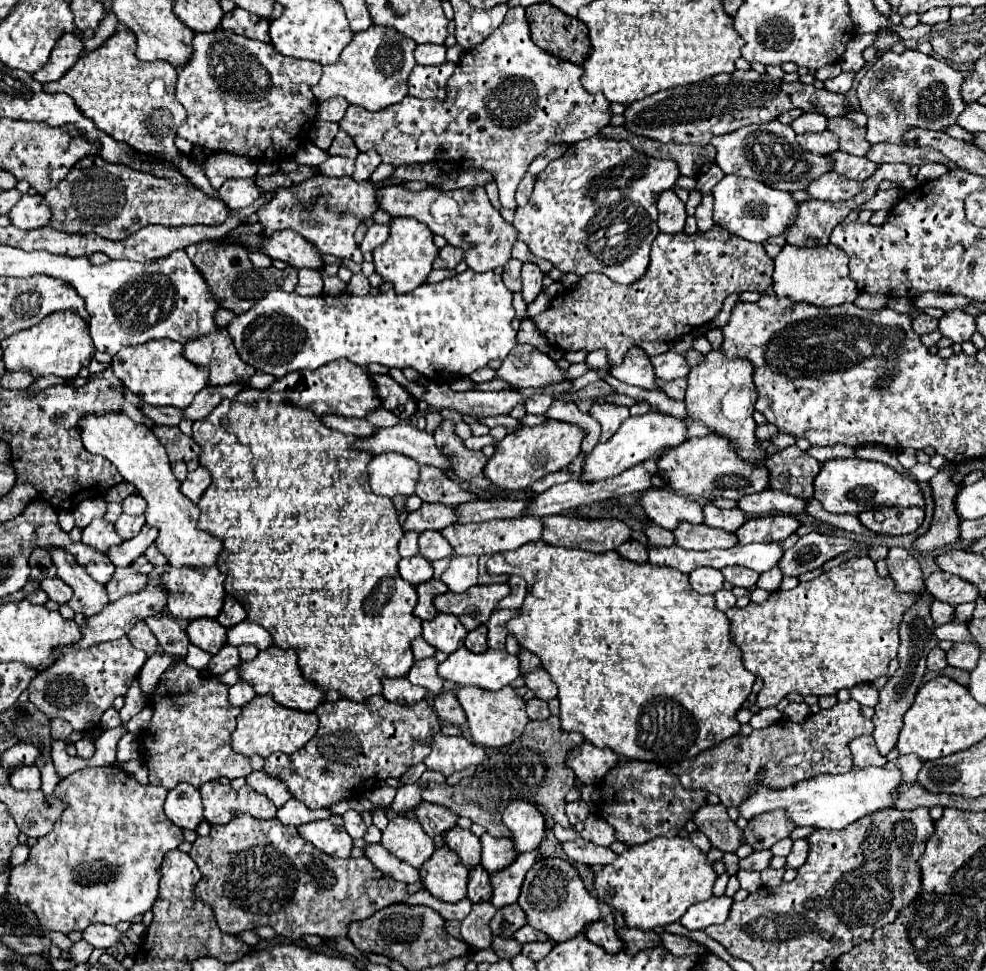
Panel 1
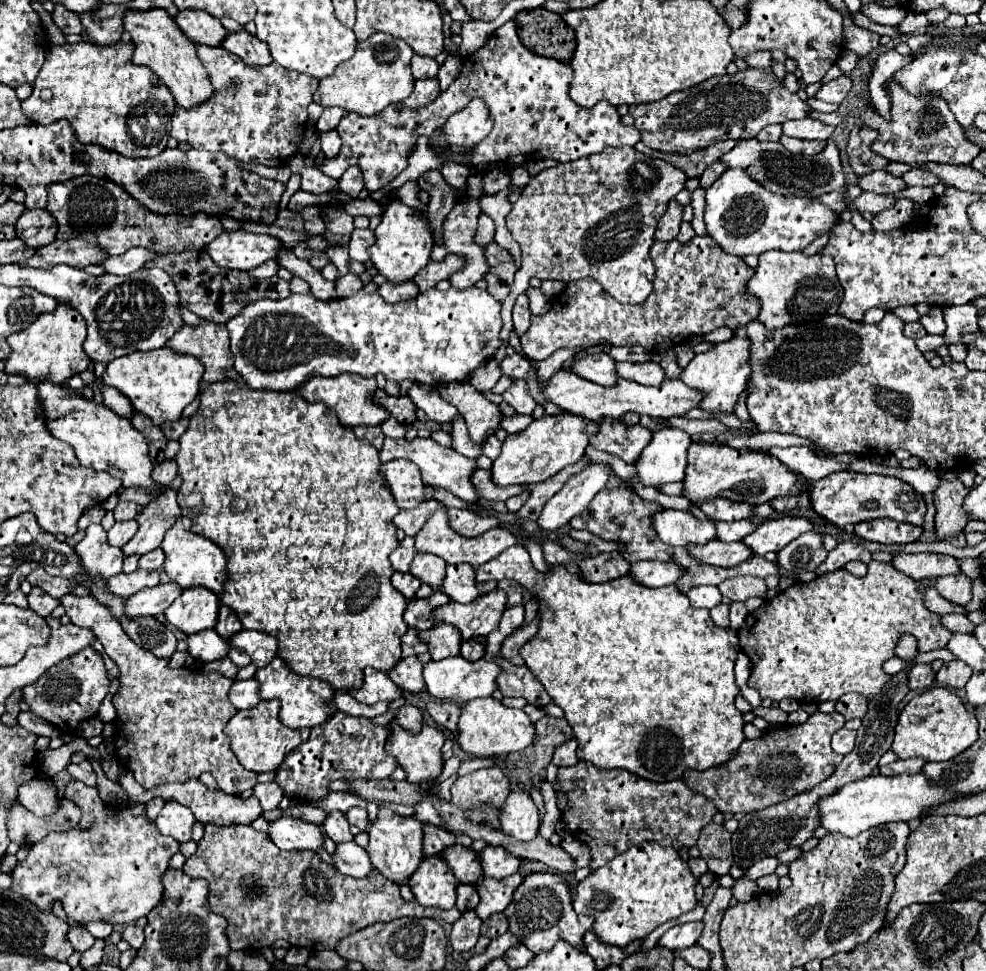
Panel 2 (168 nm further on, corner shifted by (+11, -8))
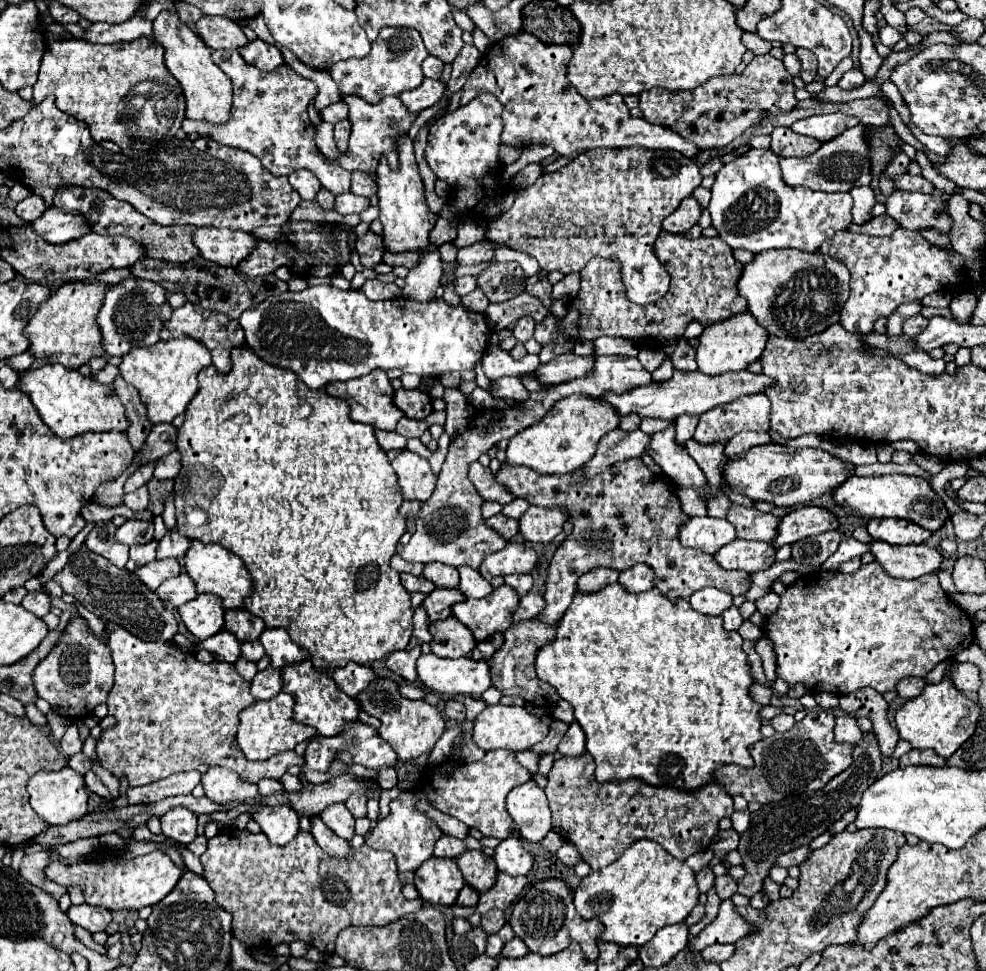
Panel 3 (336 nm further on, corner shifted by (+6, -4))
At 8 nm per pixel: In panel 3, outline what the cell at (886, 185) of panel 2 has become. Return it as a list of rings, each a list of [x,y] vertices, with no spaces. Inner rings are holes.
[[[901,174],[893,178],[893,184],[897,190],[909,190],[909,192],[931,192],[933,184],[927,182],[923,176],[911,176],[911,174]]]

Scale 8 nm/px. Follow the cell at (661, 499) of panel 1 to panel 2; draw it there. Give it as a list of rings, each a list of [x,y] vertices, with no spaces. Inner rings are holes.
[[[664,510],[654,516],[654,530],[670,546],[708,544],[716,540],[716,526],[710,520],[698,520],[690,512]]]

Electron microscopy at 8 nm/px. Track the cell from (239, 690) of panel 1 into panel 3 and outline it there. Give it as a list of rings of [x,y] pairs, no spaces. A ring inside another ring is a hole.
[[[267,668],[263,672],[257,672],[251,680],[251,696],[255,700],[271,700],[281,692],[281,670],[279,668]]]

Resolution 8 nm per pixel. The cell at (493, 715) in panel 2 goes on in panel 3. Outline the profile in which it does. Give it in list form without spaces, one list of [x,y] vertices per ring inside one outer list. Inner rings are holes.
[[[503,704],[487,706],[473,720],[473,742],[483,750],[495,750],[495,748],[505,748],[511,752],[529,750],[533,744],[541,742],[547,736],[547,732],[549,726],[541,718],[529,714],[523,706],[503,706]]]

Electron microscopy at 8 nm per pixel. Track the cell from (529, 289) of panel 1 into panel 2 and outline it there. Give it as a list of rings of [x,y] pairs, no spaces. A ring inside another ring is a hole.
[[[520,294],[518,300],[516,300],[516,306],[514,306],[514,332],[518,336],[526,334],[526,330],[530,328],[530,308],[528,308],[528,296],[526,294]]]

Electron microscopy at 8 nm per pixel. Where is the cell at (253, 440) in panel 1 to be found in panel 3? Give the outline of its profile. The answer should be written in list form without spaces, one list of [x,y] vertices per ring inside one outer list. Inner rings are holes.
[[[247,346],[241,348],[241,352],[233,352],[231,362],[233,368],[229,374],[219,374],[213,366],[199,372],[199,392],[185,410],[187,416],[177,436],[177,450],[181,444],[179,452],[183,456],[181,472],[175,478],[177,530],[187,538],[199,536],[203,542],[217,542],[233,554],[239,554],[253,580],[253,592],[245,598],[245,608],[259,616],[267,628],[287,628],[295,644],[307,650],[313,666],[319,672],[341,668],[349,662],[369,666],[391,652],[405,650],[413,632],[413,610],[409,592],[403,588],[399,574],[389,568],[389,560],[397,552],[399,538],[405,534],[405,520],[397,512],[403,504],[403,496],[397,488],[397,474],[391,468],[385,450],[377,448],[375,428],[349,420],[349,404],[345,400],[329,396],[323,390],[309,392],[309,388],[305,388],[305,384],[293,376],[293,372],[273,368],[271,364],[261,364],[261,360],[257,360]]]

